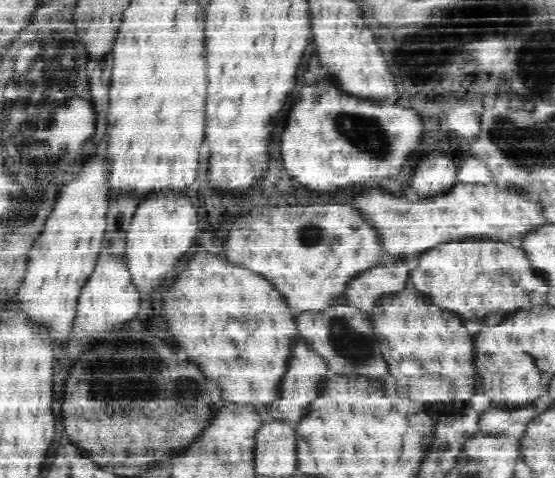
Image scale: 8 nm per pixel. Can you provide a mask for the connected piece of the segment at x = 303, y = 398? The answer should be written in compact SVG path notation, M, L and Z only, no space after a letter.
M307 342L299 343L294 352L295 362L291 362L291 370L287 378L282 380L282 394L277 402L266 408L269 416L277 421L299 424L309 414L309 408L313 409L314 402L326 392L329 378L327 361Z

